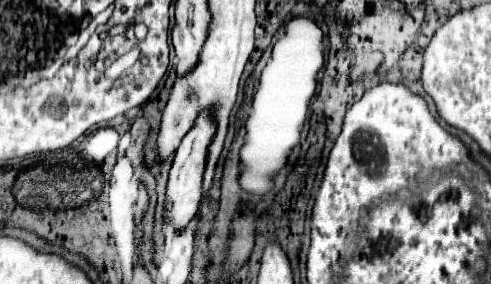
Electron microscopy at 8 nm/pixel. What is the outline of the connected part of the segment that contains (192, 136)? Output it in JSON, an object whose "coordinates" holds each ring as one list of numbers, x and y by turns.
{"coordinates":[[203,109,199,117,195,117,195,125,183,137,183,143,177,149,173,167,169,171,167,183,167,197,171,199,171,225,169,231,179,231,187,227,187,223,195,217,199,201,201,201,201,183,203,183,203,169,207,165,207,149,211,145,211,137,215,135,215,121,211,121,211,113]]}

